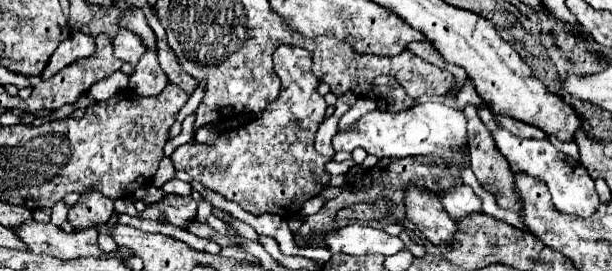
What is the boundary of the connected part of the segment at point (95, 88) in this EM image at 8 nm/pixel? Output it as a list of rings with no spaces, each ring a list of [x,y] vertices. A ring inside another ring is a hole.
[[[122,73],[121,81],[120,74],[119,76],[112,76],[112,79],[102,79],[92,85],[91,96],[94,99],[97,99],[97,101],[101,101],[101,99],[109,99],[115,91],[126,89],[128,87],[128,82],[129,77],[123,74],[122,78]],[[116,79],[119,79],[119,81],[116,81]]]

